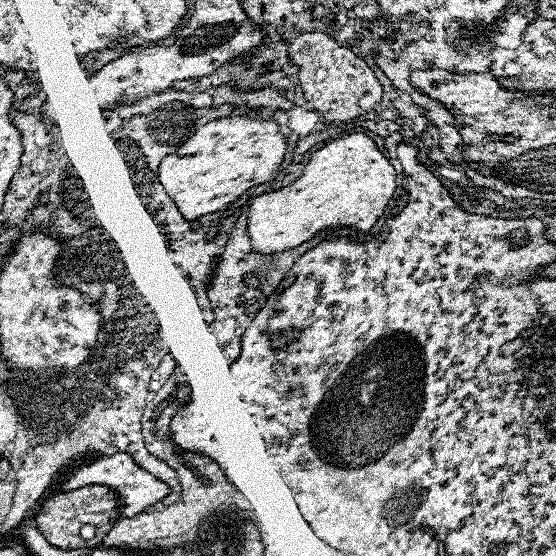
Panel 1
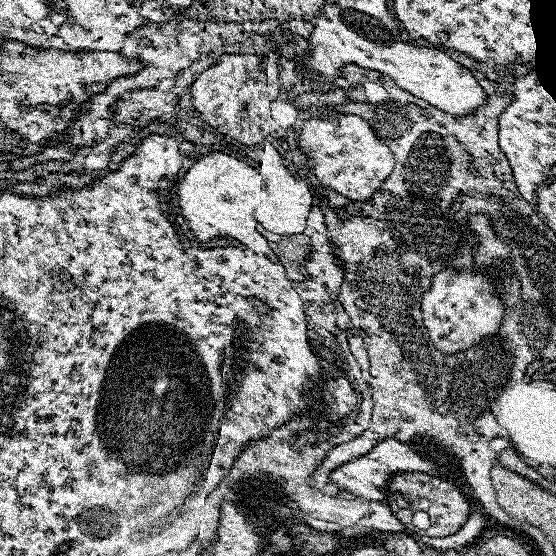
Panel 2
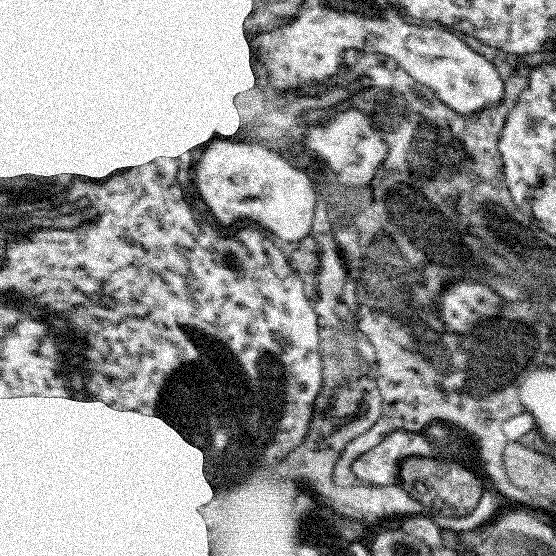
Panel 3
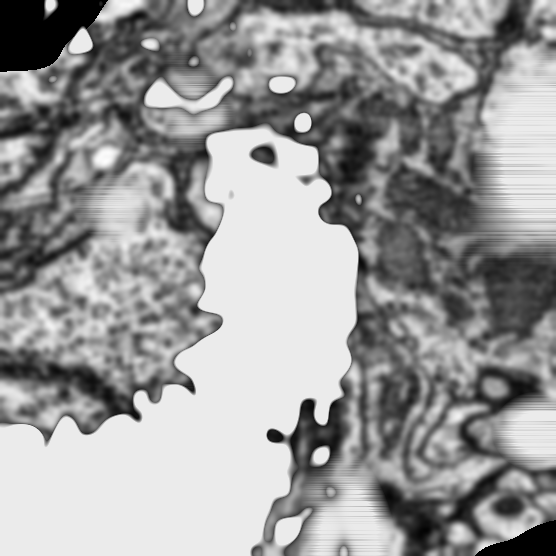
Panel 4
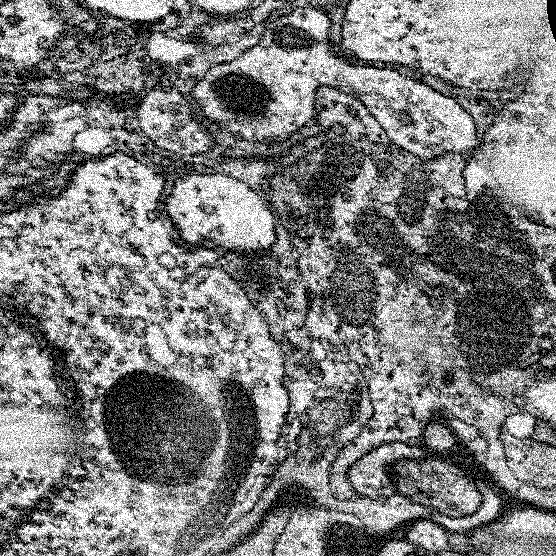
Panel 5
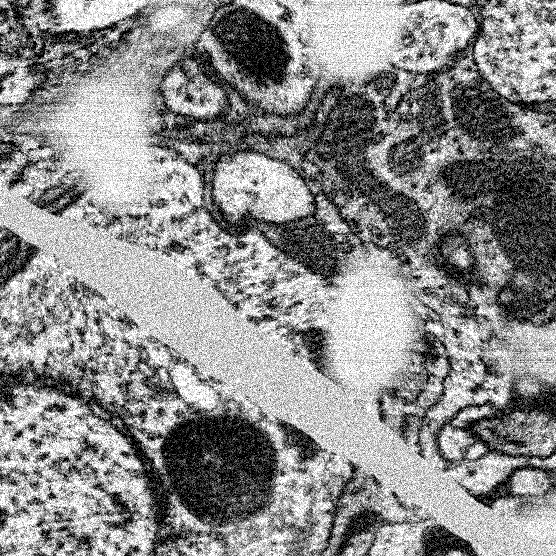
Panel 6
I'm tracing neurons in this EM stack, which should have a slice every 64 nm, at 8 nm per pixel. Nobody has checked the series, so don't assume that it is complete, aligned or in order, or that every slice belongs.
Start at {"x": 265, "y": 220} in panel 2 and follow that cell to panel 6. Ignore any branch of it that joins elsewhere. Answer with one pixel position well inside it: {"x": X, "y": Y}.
{"x": 277, "y": 194}

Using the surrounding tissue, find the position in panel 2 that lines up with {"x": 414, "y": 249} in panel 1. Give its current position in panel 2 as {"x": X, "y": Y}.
{"x": 142, "y": 253}

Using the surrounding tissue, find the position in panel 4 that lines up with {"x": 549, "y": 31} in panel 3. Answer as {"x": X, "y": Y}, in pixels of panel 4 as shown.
{"x": 499, "y": 10}

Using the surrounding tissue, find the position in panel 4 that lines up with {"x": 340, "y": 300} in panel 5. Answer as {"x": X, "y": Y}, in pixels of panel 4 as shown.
{"x": 390, "y": 262}

